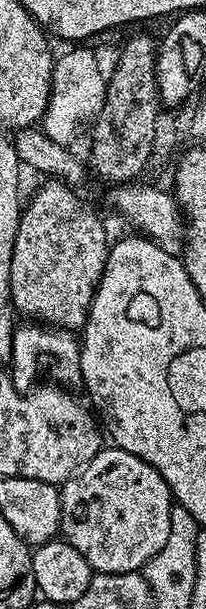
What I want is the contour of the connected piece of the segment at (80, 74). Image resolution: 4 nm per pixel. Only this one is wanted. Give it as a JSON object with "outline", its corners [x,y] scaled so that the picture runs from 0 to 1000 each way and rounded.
{"outline":[[[364,76],[354,82],[272,94],[252,118],[252,141],[238,146],[238,171],[199,195],[204,215],[252,232],[340,238],[393,205],[447,202],[495,179],[515,158],[519,125],[495,115],[466,89],[413,79]]]}

